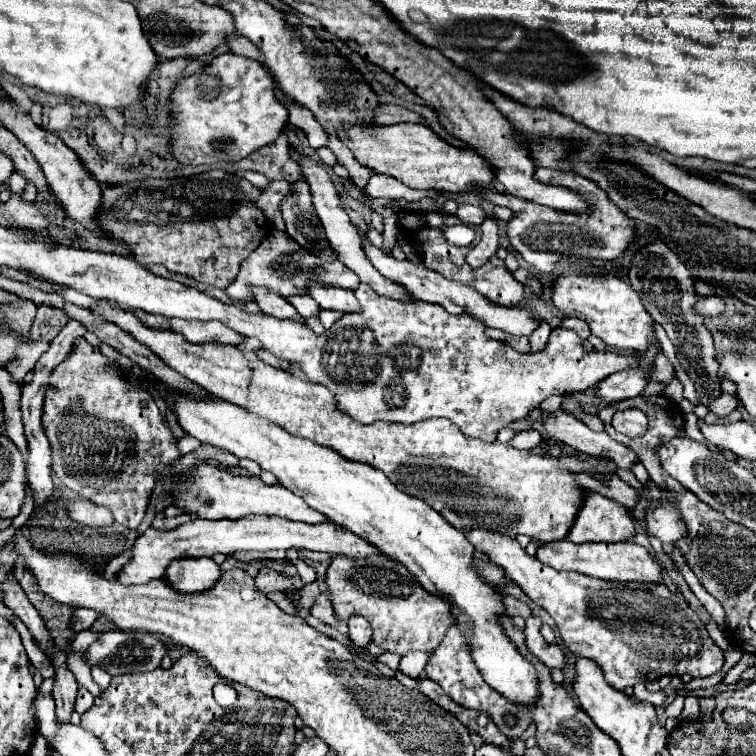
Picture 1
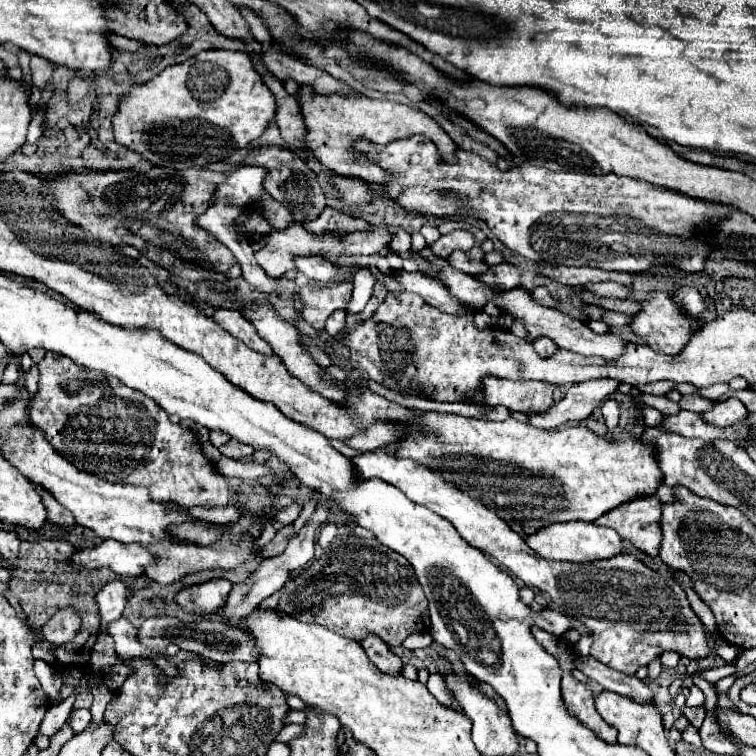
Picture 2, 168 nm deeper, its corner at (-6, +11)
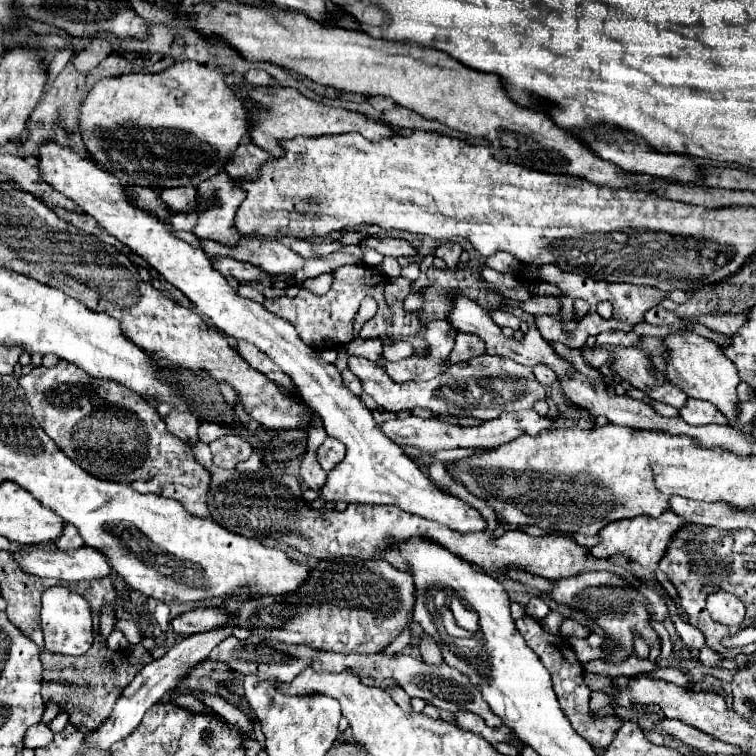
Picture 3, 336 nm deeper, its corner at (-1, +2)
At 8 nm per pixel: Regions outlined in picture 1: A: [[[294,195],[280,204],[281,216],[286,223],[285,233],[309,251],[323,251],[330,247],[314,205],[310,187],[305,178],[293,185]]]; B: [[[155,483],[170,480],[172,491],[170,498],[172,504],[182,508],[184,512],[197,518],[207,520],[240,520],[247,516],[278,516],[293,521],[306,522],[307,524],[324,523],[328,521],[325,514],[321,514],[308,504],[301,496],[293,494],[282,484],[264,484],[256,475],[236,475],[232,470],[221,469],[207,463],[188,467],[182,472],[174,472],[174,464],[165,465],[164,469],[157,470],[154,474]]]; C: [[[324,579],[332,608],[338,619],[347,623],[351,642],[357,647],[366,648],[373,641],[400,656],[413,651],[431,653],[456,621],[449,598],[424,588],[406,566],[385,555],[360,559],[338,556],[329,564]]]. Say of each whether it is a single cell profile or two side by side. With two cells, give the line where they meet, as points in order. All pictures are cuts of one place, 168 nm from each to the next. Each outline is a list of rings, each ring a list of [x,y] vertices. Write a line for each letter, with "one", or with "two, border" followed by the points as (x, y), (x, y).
A: one
B: one
C: two, border (347, 623), (347, 619), (352, 614), (360, 614), (369, 624), (373, 640)

